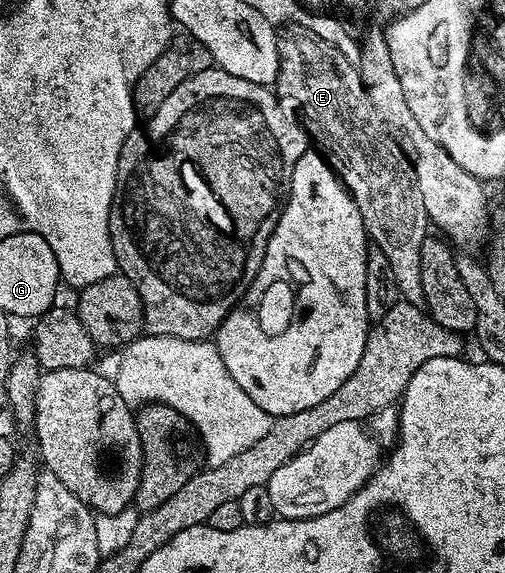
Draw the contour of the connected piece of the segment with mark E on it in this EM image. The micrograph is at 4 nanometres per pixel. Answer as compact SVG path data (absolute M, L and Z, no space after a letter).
M288 27L279 34L276 53L280 56L280 66L276 72L274 92L280 100L285 113L298 119L308 140L322 154L325 161L343 181L351 193L358 211L362 215L364 230L367 231L371 244L386 255L390 268L394 270L394 280L398 283L401 298L411 305L424 305L422 291L422 243L429 236L429 219L426 207L422 203L422 191L418 191L418 183L414 179L414 171L402 155L398 143L382 127L382 119L374 112L370 99L366 99L366 87L362 87L362 79L357 66L351 65L330 43L318 39L307 29Z

